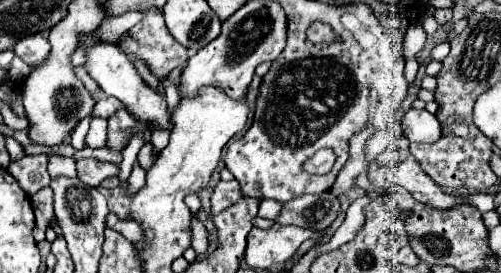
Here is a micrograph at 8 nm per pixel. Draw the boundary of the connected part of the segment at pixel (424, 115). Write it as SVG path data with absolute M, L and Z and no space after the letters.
M411 109L403 117L403 133L409 141L435 143L441 137L441 125L433 113Z

